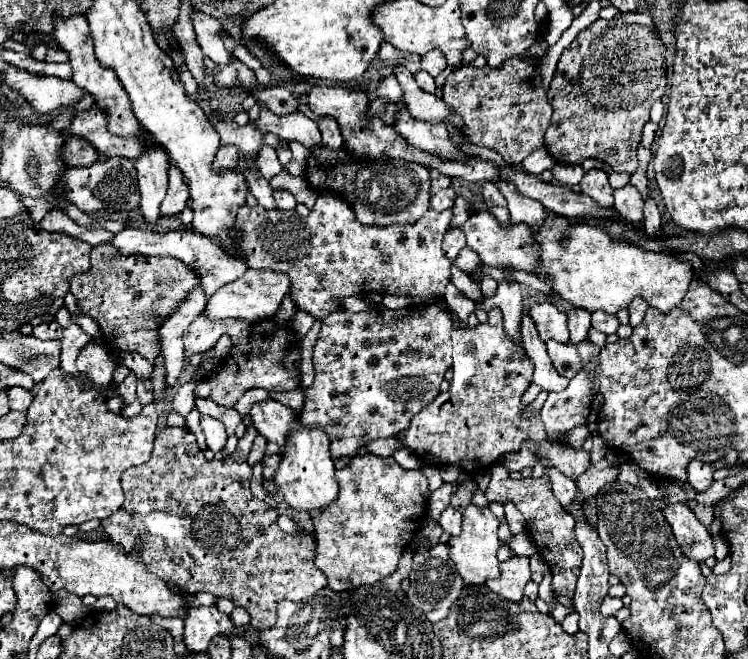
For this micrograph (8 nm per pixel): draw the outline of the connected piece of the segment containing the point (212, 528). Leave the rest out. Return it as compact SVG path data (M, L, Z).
M165 426L155 438L151 460L123 472L123 508L101 520L101 524L109 538L121 544L127 552L141 540L141 560L165 582L177 584L187 594L211 592L215 596L225 596L249 612L253 628L271 628L277 620L279 600L305 600L327 586L327 576L313 564L315 540L307 532L293 536L279 530L277 510L263 500L257 500L249 490L249 482L251 466L247 464L247 448L237 446L235 456L227 462L207 460L203 450L197 448L195 434L189 428Z

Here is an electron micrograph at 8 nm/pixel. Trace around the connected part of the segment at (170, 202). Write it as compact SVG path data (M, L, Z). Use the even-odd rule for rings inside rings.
M175 166L169 168L169 190L165 200L161 202L163 216L177 216L187 206L187 182L183 182L183 176L177 172Z

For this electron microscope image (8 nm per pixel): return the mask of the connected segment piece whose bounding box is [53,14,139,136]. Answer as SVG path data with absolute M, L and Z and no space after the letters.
M79 14L79 16L69 16L67 20L55 20L53 38L69 54L69 64L73 68L75 84L81 86L81 88L85 88L89 94L93 94L95 100L101 106L107 106L103 112L107 114L107 120L109 120L107 126L111 128L111 132L117 134L117 136L135 136L139 132L139 126L137 126L135 114L131 112L129 96L123 90L123 86L119 84L119 78L115 76L115 72L111 72L111 68L103 68L99 64L99 60L95 60L95 54L93 54L93 38L91 38L91 32L89 32L87 18Z

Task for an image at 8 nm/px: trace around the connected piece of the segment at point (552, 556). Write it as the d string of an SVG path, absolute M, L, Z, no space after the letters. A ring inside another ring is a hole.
M503 462L495 464L491 470L491 482L489 488L485 492L489 502L507 502L511 500L517 510L523 514L523 518L527 520L527 534L533 538L533 542L537 544L539 554L543 556L543 560L547 562L549 570L551 570L551 588L557 596L573 596L575 590L575 582L579 576L579 566L583 560L583 552L575 540L575 520L573 516L559 504L559 500L555 500L553 492L551 492L551 482L547 476L541 478L523 478L523 480L511 480L507 468L503 466Z

